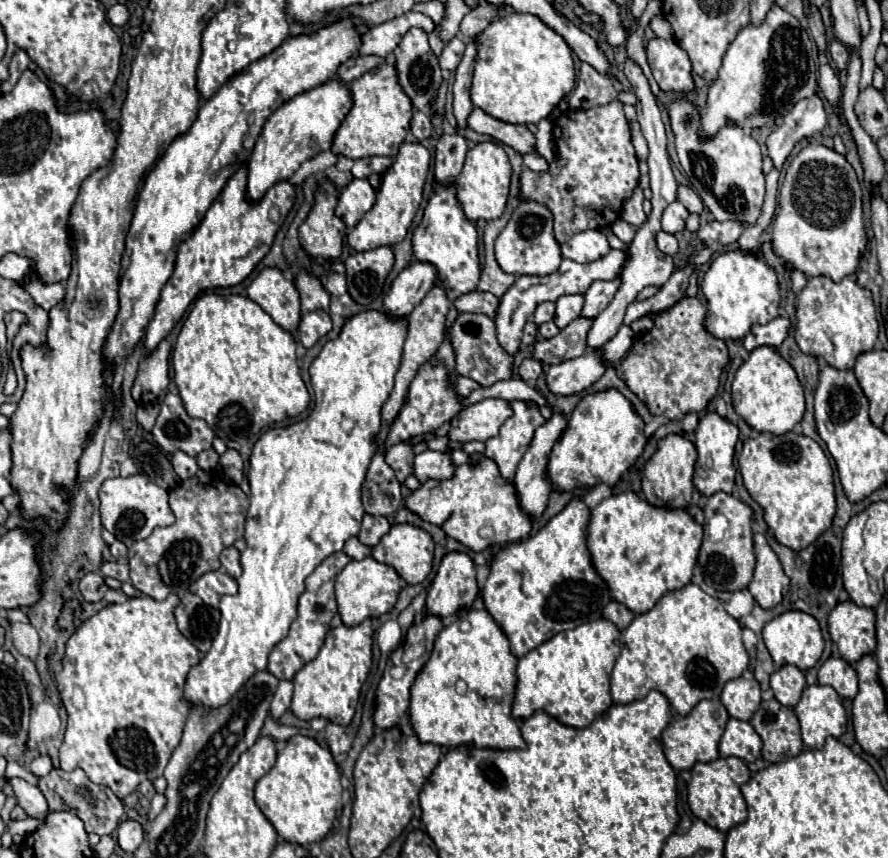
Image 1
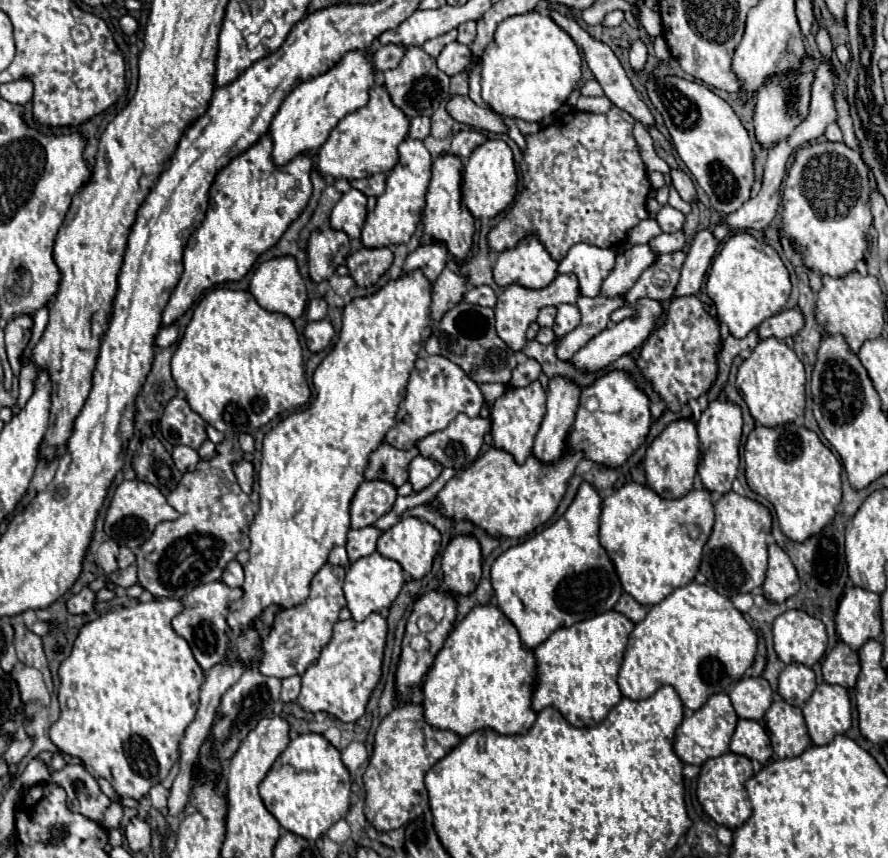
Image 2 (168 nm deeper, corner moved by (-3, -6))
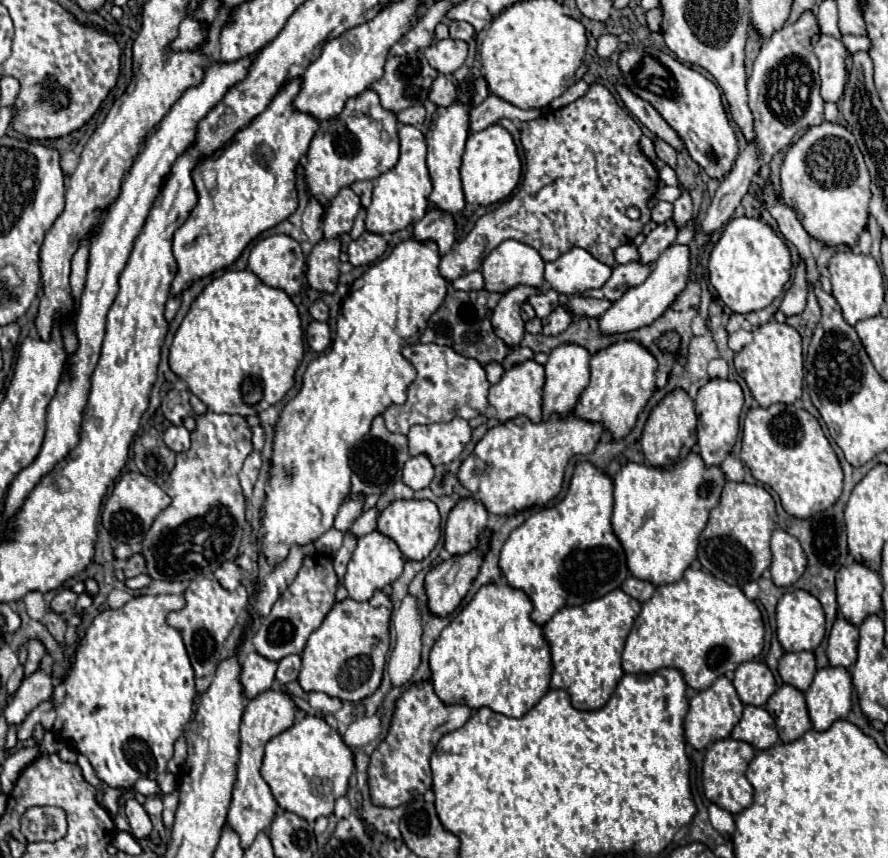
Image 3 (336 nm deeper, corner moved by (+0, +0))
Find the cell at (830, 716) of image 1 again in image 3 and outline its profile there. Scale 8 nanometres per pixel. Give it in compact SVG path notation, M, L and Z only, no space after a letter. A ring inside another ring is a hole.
M825 667L817 671L811 687L805 691L811 723L815 731L827 731L837 719L851 711L851 675L843 667Z

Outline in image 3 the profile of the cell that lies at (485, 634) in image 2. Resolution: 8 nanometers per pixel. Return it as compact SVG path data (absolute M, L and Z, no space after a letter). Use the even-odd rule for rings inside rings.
M483 585L475 597L451 619L447 629L443 629L441 637L435 641L429 657L431 667L431 685L435 695L445 705L467 705L477 711L481 707L489 707L495 713L507 717L523 717L533 705L549 691L551 679L551 655L547 641L541 633L541 627L535 625L529 617L531 601L523 591L511 589L507 585Z

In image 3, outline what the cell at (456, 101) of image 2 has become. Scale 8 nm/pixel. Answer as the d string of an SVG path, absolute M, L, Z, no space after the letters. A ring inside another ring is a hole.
M437 77L431 85L431 93L429 93L429 99L439 105L439 107L449 107L453 105L457 99L459 99L459 87L453 83L451 77Z

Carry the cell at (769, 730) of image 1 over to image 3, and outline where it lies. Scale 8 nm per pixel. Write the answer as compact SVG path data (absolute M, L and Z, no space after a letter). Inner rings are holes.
M783 685L781 689L777 689L765 703L765 709L773 711L777 733L783 743L795 741L811 729L805 695L791 685Z

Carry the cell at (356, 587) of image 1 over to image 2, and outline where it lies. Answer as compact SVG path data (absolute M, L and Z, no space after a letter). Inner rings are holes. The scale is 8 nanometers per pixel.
M378 551L352 563L350 569L346 571L346 579L344 579L344 595L346 595L352 619L362 621L370 613L390 607L392 601L398 597L404 583L406 583L406 575L404 575L404 569L400 567L400 563L394 559L382 557Z

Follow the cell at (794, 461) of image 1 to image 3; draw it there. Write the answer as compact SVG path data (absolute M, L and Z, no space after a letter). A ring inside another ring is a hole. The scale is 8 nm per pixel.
M771 405L767 409L753 407L743 423L743 447L741 447L741 461L751 469L751 475L763 483L769 485L781 499L783 509L797 519L813 517L815 513L823 513L829 509L841 495L843 487L843 471L837 461L837 455L827 441L827 437L821 431L821 425L817 419L807 413L805 409L799 409L795 405Z

